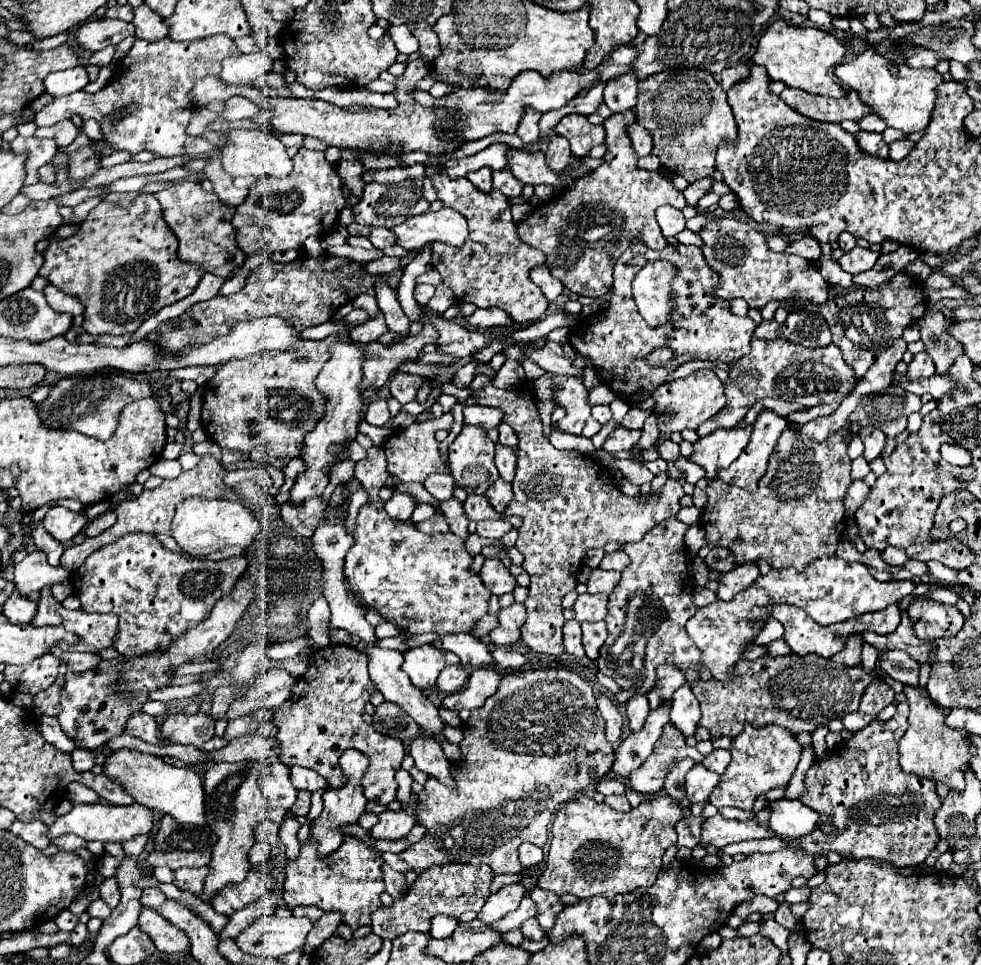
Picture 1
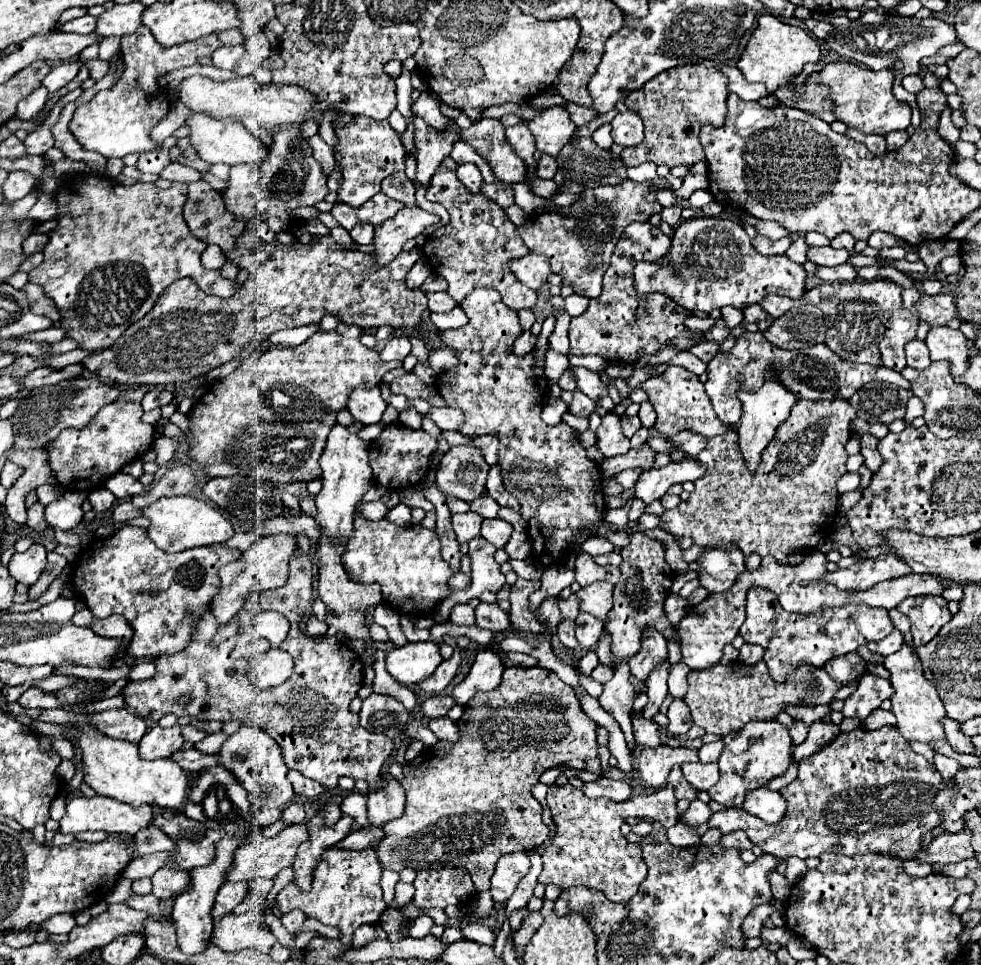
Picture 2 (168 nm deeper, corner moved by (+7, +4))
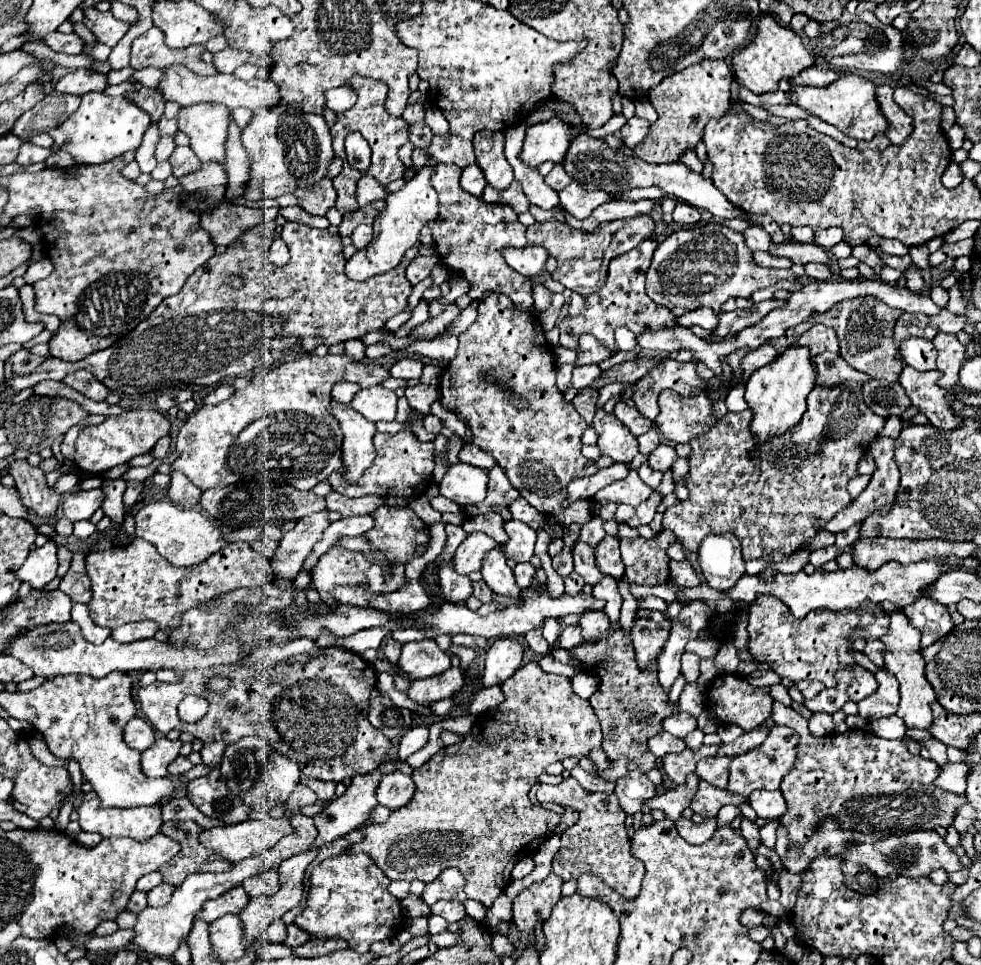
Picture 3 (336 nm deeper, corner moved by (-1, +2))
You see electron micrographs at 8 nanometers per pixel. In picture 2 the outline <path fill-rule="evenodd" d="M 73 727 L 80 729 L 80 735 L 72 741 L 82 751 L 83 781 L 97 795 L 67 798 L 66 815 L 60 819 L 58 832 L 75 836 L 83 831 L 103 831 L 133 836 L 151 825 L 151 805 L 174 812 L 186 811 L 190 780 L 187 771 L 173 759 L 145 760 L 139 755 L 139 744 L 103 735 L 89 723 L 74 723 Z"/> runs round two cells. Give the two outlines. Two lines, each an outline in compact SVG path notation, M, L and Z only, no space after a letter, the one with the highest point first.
M74 723L73 727L80 729L80 735L72 741L82 751L83 781L95 793L133 806L147 804L174 812L186 811L190 780L187 771L173 759L145 760L139 755L139 744L103 735L89 723Z
M98 794L93 797L67 798L66 815L60 819L58 832L62 834L72 833L75 836L76 833L83 833L83 831L103 831L109 834L128 834L128 836L133 836L141 829L151 825L153 820L152 812L152 806L150 805L133 806Z

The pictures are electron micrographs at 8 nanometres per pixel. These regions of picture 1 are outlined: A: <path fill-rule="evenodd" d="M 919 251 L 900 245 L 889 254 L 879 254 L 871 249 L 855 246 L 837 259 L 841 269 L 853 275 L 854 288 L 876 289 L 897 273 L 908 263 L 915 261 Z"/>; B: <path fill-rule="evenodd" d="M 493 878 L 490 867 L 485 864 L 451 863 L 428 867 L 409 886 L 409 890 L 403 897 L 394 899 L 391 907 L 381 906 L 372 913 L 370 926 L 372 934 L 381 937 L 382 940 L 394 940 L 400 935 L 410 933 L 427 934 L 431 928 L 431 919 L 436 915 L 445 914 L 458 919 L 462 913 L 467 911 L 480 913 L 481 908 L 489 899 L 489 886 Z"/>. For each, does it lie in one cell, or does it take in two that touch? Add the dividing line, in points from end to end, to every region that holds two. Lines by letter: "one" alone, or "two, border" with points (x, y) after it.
A: two, border (880, 254), (871, 267), (853, 275)
B: one

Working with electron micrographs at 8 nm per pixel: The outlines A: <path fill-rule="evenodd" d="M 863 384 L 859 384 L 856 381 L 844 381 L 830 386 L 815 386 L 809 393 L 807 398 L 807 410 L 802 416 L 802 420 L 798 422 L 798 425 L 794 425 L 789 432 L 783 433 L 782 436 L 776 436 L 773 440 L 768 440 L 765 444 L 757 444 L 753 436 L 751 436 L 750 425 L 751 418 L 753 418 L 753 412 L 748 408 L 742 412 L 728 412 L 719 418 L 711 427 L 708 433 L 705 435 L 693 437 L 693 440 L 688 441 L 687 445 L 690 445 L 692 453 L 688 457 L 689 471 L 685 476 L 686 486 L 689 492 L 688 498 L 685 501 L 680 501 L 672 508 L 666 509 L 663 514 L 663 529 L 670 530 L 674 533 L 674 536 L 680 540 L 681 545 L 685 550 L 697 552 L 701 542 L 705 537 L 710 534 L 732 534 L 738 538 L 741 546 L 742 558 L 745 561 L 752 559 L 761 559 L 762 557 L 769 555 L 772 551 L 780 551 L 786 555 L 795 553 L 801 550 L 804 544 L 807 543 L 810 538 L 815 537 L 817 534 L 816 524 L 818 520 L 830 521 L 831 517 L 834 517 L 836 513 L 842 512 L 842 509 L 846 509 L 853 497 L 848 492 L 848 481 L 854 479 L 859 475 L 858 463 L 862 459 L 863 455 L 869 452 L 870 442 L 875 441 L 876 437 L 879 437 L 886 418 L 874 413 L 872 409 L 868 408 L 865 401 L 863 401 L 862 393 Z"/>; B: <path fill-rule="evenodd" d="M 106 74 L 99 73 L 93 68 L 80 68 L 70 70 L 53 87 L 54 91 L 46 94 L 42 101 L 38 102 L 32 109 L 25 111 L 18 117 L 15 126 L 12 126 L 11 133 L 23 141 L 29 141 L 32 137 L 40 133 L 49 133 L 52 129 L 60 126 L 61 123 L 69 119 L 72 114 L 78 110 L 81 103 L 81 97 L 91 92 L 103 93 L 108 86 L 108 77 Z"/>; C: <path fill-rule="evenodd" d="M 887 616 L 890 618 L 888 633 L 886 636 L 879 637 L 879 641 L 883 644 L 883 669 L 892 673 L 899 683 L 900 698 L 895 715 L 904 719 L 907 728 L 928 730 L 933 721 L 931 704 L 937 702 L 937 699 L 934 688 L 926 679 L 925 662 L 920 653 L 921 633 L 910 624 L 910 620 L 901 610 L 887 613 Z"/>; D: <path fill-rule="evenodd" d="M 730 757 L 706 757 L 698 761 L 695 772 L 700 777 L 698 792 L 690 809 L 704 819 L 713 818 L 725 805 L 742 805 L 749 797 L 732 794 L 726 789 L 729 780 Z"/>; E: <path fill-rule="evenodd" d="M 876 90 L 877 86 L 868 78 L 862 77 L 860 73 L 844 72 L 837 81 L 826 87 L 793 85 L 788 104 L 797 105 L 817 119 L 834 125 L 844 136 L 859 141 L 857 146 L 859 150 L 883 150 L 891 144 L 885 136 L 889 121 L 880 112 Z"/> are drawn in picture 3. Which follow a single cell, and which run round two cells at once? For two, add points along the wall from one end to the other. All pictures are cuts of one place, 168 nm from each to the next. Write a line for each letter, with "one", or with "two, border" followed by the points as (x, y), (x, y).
A: one
B: two, border (54, 90), (76, 94), (80, 98)
C: one
D: two, border (700, 780), (713, 784), (725, 788)
E: two, border (884, 134), (878, 132), (869, 140), (859, 142)

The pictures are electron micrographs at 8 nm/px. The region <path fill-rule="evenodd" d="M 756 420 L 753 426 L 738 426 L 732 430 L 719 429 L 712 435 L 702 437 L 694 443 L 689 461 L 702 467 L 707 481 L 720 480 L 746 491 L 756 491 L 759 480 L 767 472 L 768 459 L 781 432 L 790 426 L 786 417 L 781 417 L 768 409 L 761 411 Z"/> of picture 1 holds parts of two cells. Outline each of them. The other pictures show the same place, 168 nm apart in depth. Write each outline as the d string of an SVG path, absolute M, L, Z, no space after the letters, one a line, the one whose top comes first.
M768 409L761 411L756 420L747 447L716 476L716 480L751 492L756 491L759 480L767 472L768 459L781 432L790 426L786 417Z
M752 426L719 429L694 443L689 461L702 467L707 481L716 480L718 472L729 467L747 447L751 432Z

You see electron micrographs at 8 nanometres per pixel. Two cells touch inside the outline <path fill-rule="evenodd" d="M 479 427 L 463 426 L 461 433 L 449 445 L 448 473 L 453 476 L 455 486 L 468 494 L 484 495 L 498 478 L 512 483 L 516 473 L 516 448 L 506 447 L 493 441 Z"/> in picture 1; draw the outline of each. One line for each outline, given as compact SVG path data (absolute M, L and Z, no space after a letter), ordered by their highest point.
M463 426L459 436L449 445L448 473L453 476L455 486L465 489L468 494L484 495L494 480L500 478L494 463L496 443L487 437L479 427Z
M497 442L494 463L500 479L507 483L512 483L516 473L516 448L506 447Z

